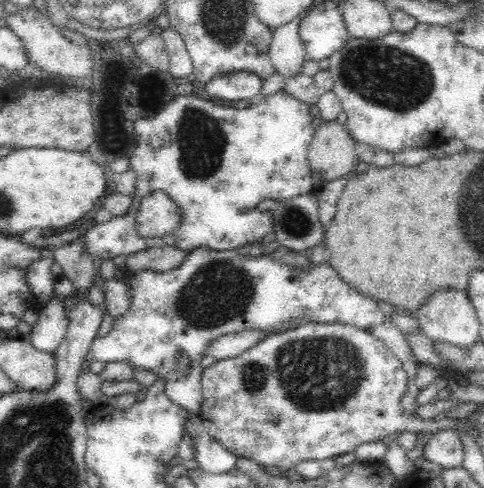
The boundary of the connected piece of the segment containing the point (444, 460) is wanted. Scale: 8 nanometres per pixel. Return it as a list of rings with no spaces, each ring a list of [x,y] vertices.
[[[454,429],[436,431],[424,443],[423,455],[434,463],[436,468],[450,469],[461,466],[464,448],[460,444],[460,436]]]

